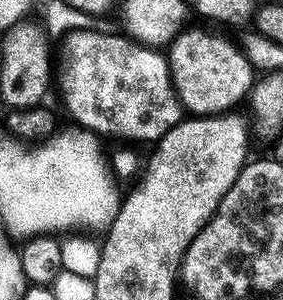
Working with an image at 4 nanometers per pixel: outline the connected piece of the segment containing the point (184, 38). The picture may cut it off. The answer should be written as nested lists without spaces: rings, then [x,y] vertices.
[[[191,27],[179,32],[177,38],[169,44],[169,62],[171,78],[175,82],[175,91],[184,108],[192,116],[222,115],[230,112],[239,102],[248,98],[256,82],[253,70],[242,46],[215,31],[206,31],[203,27]]]

